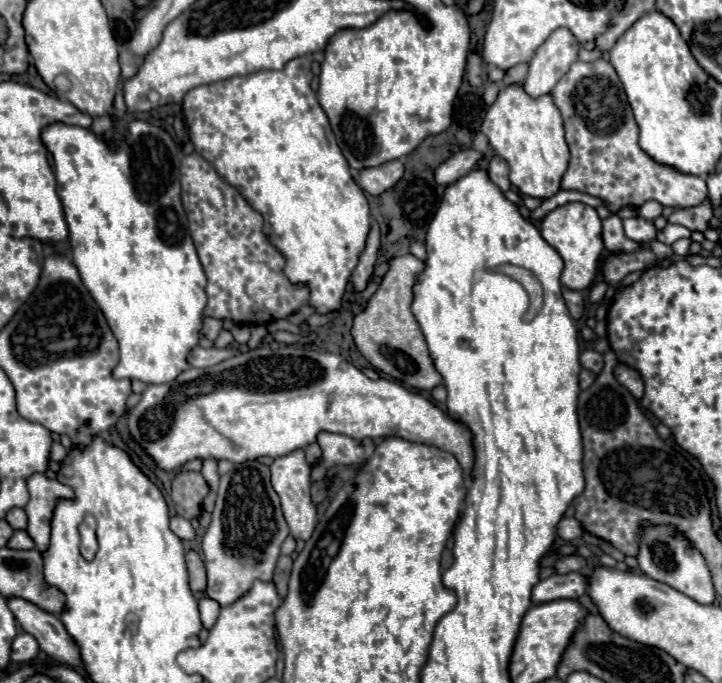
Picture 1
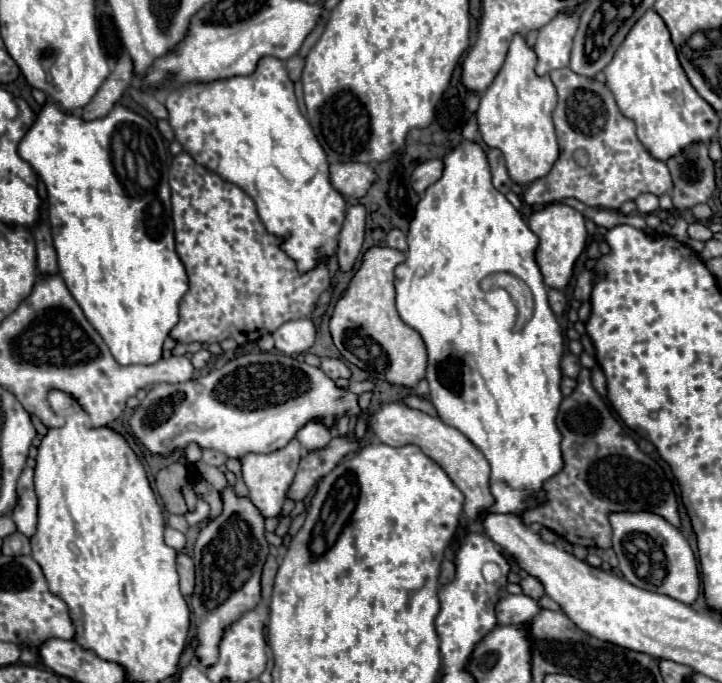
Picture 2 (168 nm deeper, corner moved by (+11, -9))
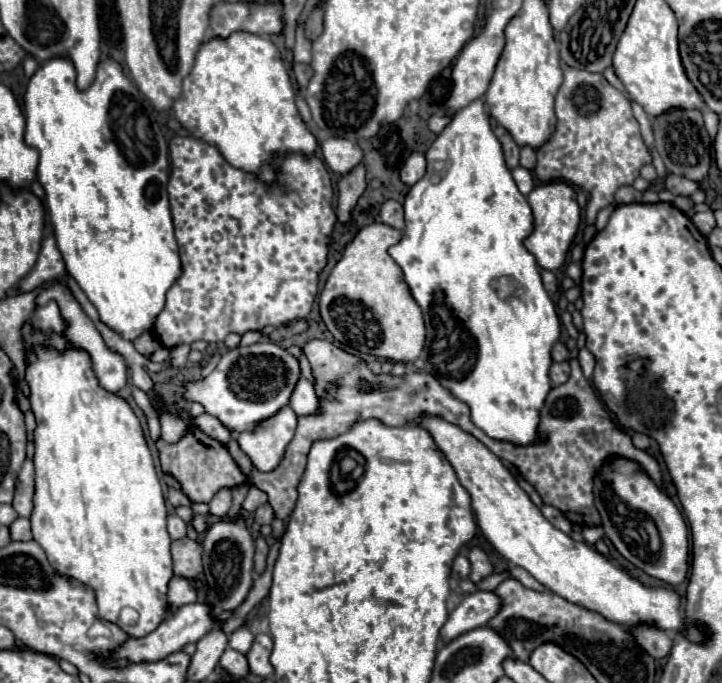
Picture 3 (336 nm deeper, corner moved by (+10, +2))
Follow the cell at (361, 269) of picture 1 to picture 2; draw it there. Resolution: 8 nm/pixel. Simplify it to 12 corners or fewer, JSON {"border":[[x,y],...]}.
{"border":[[365,206],[345,212],[337,258],[341,270],[351,270],[365,234]]}

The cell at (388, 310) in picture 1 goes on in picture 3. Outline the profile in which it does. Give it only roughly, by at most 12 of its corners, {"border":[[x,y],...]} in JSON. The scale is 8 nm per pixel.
{"border":[[362,227],[320,293],[342,345],[412,363],[422,311],[388,249]]}

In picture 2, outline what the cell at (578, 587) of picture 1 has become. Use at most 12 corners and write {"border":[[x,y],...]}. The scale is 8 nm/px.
{"border":[[517,594],[495,604],[497,626],[517,626],[541,608]]}

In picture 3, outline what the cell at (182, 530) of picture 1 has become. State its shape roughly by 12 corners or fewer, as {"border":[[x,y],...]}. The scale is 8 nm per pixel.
{"border":[[178,515],[168,517],[172,539],[186,535],[186,523]]}

